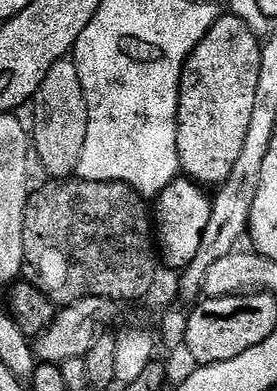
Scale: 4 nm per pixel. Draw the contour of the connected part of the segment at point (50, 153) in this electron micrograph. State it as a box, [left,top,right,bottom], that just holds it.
[32,59,88,179]

